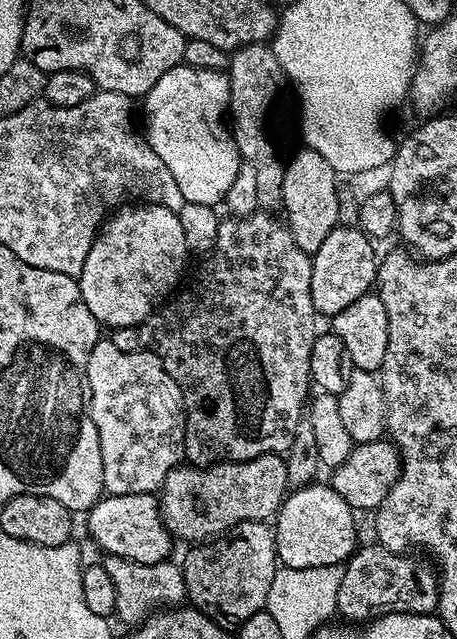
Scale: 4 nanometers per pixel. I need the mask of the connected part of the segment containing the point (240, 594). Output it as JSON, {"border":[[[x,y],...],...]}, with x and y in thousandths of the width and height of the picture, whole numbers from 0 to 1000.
{"border":[[[540,814],[453,848],[414,858],[420,859],[411,872],[398,876],[403,925],[427,950],[464,961],[484,958],[510,973],[580,956],[591,911],[600,911],[608,887],[604,836],[580,815]]]}

